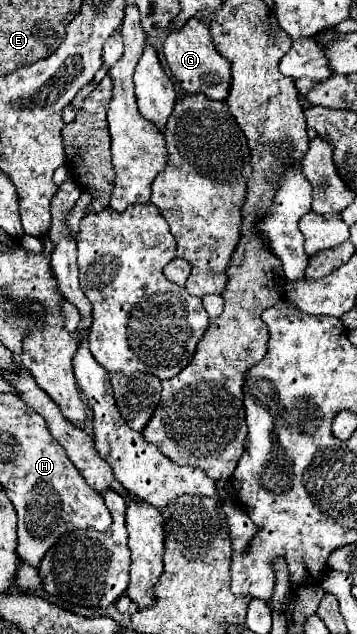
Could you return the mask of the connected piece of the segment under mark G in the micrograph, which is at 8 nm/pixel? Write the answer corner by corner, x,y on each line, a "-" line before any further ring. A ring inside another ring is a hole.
192,16
192,20
188,20
184,28
180,28
180,32
170,32
168,38
164,40
164,56
172,76
180,82
180,86
188,94
200,92
212,100
226,100
228,88
232,84
230,62
216,52
210,36
210,28
204,24
204,20

